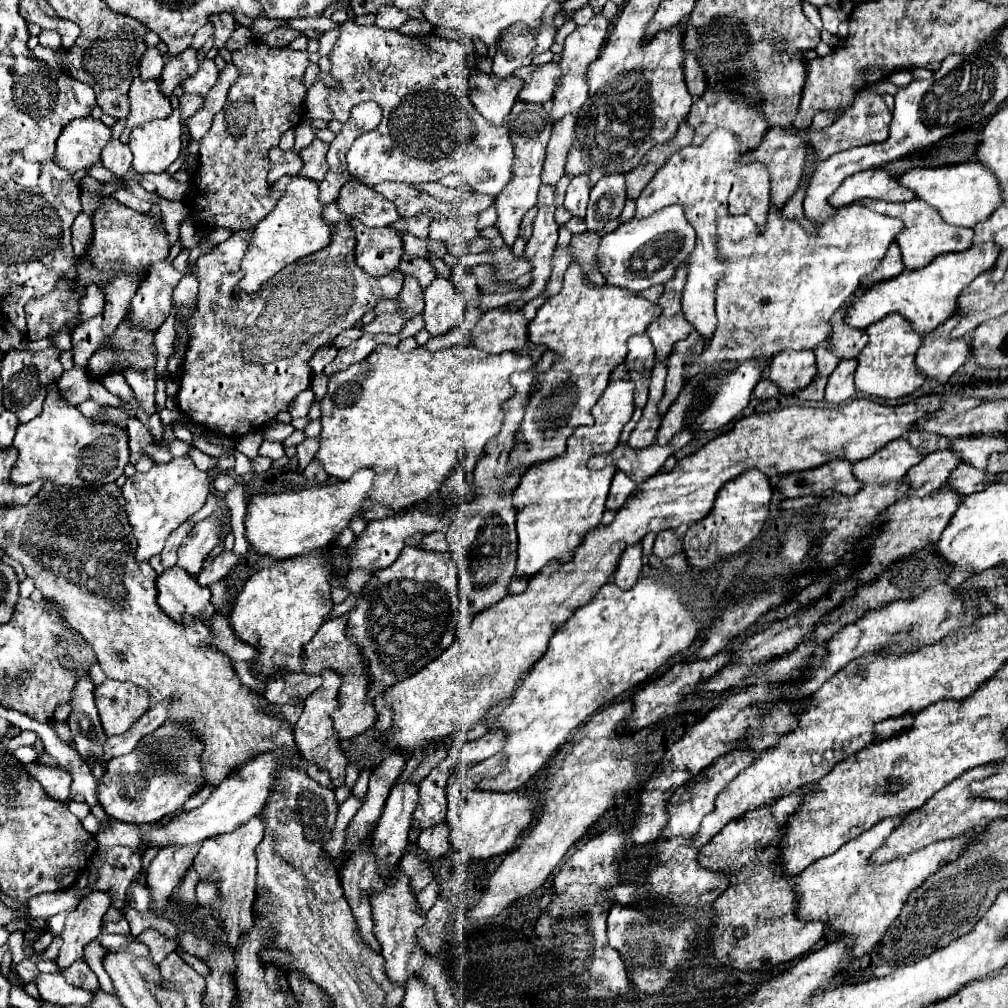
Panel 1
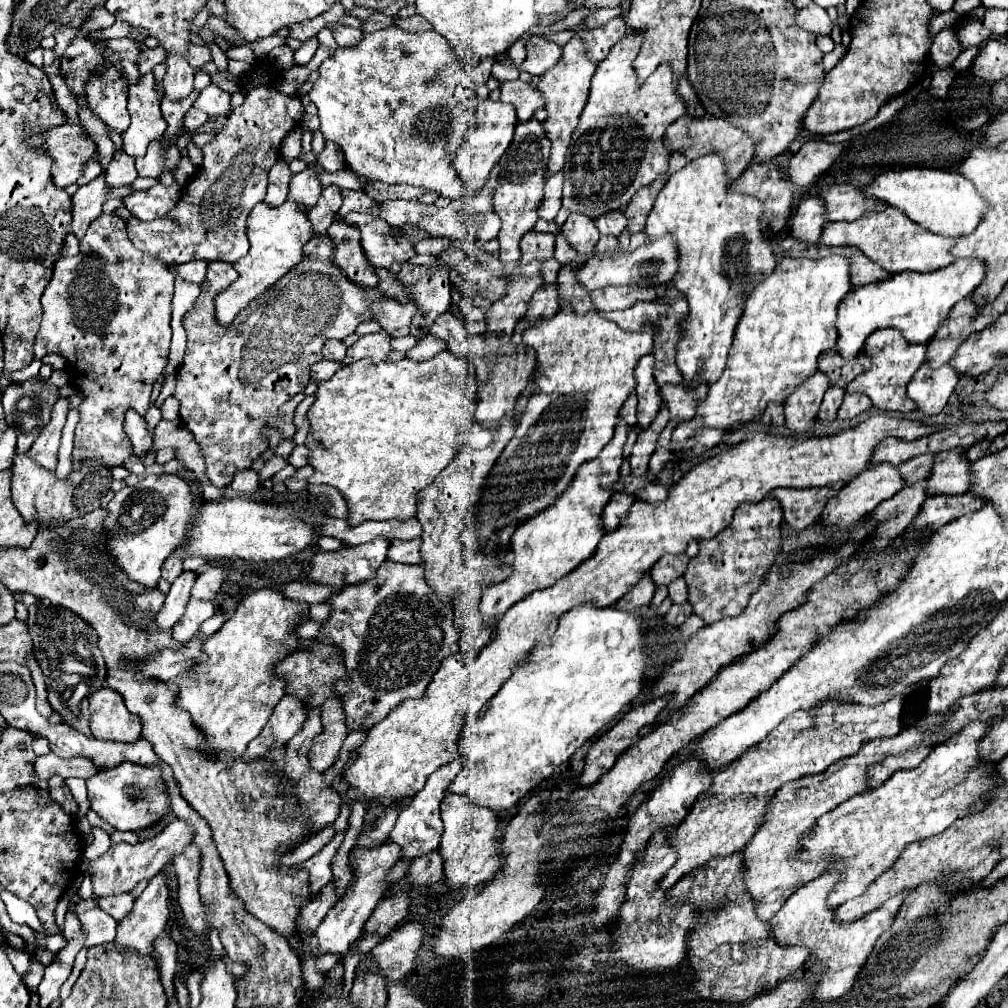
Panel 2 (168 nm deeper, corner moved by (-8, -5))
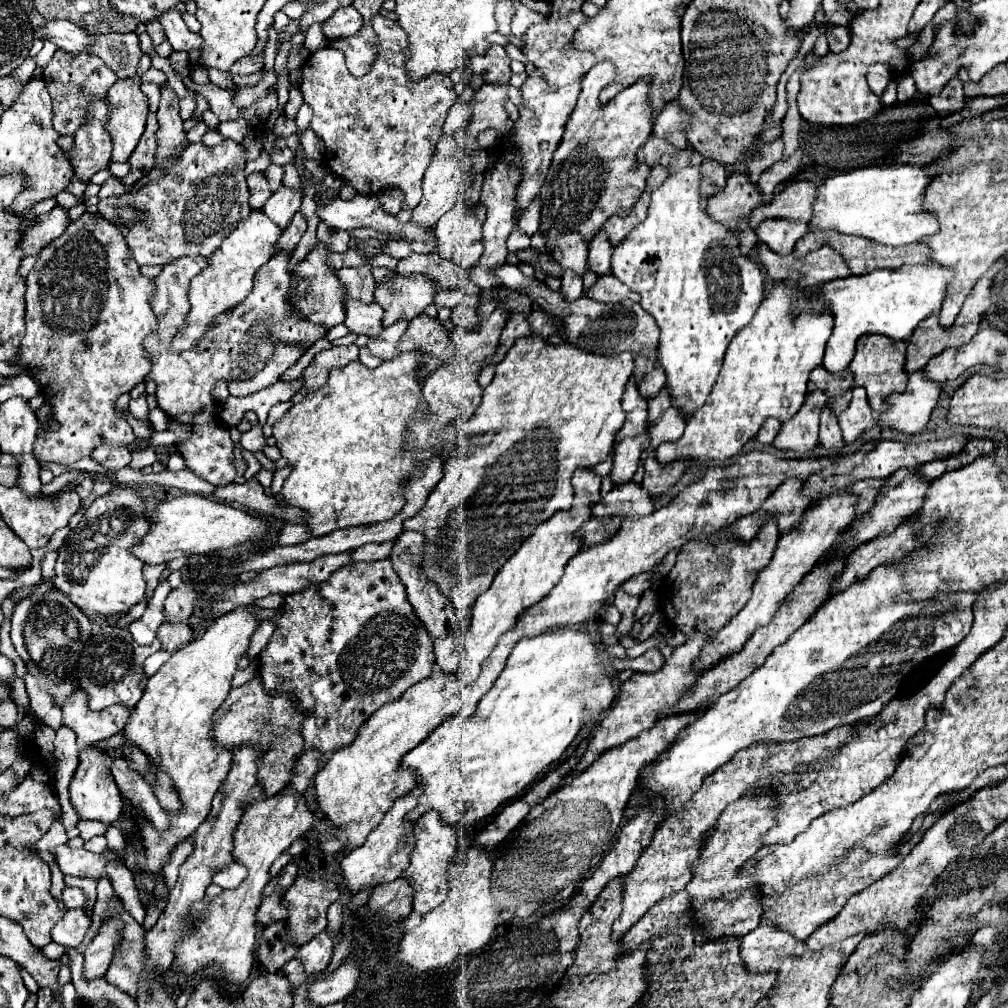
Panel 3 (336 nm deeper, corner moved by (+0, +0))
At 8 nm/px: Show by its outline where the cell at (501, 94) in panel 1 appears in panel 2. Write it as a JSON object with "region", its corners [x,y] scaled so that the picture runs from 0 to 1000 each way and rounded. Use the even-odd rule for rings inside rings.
{"region":[[[474,100],[474,110],[472,110],[472,118],[468,122],[468,126],[464,128],[456,148],[450,154],[448,166],[452,176],[458,180],[460,184],[460,191],[458,195],[468,197],[476,186],[482,182],[486,168],[496,160],[496,156],[502,152],[504,144],[508,142],[508,134],[510,134],[510,126],[512,126],[512,110],[508,104],[496,102],[496,100]]]}

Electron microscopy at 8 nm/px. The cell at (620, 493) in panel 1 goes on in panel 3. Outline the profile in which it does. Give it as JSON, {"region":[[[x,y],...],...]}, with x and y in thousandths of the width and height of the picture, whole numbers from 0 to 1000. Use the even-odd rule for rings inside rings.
{"region":[[[587,512],[575,524],[575,532],[579,532],[579,542],[593,540],[593,538],[601,536],[609,528],[609,522],[615,522],[615,518],[617,518],[615,512],[605,512],[605,514]]]}

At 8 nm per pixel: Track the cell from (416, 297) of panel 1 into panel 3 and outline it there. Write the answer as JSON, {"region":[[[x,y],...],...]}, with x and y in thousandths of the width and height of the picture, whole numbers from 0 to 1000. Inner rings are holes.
{"region":[[[345,298],[341,321],[347,325],[347,329],[363,331],[363,333],[377,333],[377,329],[381,327],[379,313],[381,313],[381,306],[373,300],[361,302],[355,298]]]}

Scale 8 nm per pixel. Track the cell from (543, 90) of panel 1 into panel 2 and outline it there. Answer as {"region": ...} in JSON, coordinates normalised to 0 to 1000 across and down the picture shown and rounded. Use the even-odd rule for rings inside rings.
{"region":[[[516,78],[502,80],[496,84],[496,100],[506,102],[512,108],[514,120],[528,118],[530,110],[540,106],[538,92],[528,82],[520,82]]]}

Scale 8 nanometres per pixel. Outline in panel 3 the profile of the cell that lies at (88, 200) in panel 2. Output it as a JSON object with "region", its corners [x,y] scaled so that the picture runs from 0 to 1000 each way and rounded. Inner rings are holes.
{"region":[[[60,202],[56,206],[52,206],[48,212],[42,212],[38,216],[38,220],[28,228],[28,234],[24,234],[24,246],[28,246],[28,250],[24,250],[24,254],[38,252],[46,242],[60,236],[65,230],[69,220],[71,218],[67,214],[67,206],[63,206]]]}

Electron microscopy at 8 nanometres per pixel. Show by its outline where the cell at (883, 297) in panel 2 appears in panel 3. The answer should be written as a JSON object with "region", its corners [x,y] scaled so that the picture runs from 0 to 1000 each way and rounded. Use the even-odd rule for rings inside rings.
{"region":[[[921,260],[915,264],[893,264],[889,268],[869,268],[815,282],[810,292],[821,298],[827,312],[827,327],[815,359],[817,365],[821,369],[835,369],[841,365],[849,349],[849,337],[855,331],[877,331],[885,337],[901,337],[917,315],[933,310],[938,286],[946,276],[948,270],[944,270],[944,266]]]}

